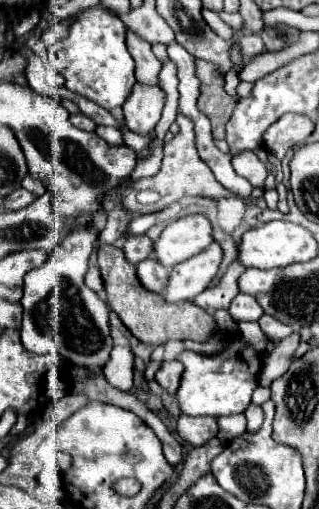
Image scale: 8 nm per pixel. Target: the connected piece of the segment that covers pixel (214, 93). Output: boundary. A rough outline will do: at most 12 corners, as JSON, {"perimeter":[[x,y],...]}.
{"perimeter":[[196,61],[202,79],[198,109],[212,121],[212,137],[224,139],[234,97],[224,91],[218,67]]}

